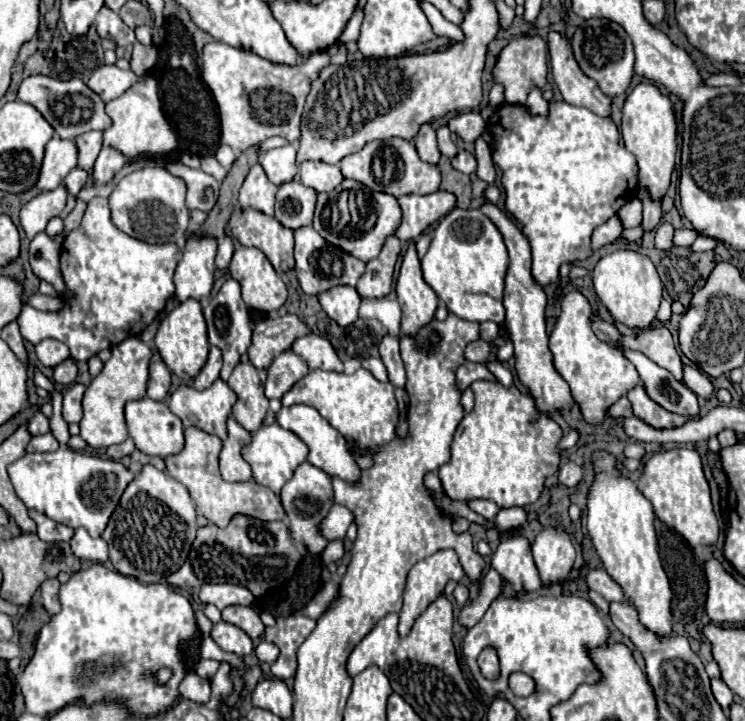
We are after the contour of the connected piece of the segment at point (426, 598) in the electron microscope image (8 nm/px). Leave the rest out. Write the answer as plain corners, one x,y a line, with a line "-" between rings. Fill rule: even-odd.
442,549
442,551
436,551
434,555
430,557
424,557
420,559
408,573
408,579
406,579
406,589
404,589
404,607
400,611
400,627
398,627
398,633
400,635
408,635
410,627
414,625
414,621
418,619
418,615
444,591
446,583
450,579
454,581
460,581
464,577
464,571
462,571
462,565
458,561
458,555
454,549

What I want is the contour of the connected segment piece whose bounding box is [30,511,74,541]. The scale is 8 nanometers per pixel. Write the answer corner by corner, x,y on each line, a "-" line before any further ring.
30,511
30,517
36,521
36,533
42,541
70,541
74,535
74,529
48,519
40,511

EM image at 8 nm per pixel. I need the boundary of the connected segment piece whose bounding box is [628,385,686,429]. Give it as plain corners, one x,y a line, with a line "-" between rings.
642,385
634,387
630,393
628,393
628,399
634,407
634,415
638,419
642,419
644,423
648,423
650,427
656,427
656,429
672,429
672,427
680,427
686,423
686,417
682,415
672,415
670,411
664,411
658,403
654,403
652,399
648,399
646,391

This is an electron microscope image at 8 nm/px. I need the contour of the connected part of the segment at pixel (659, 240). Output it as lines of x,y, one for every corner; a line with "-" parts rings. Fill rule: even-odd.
662,223
656,231
656,247
658,249
672,249
672,235
674,235
674,227
670,223

